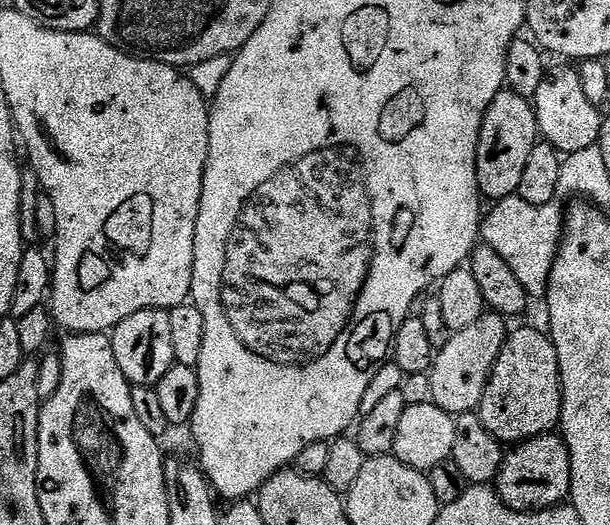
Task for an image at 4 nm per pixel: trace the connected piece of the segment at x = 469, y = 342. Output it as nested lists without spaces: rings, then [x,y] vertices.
[[[488,311],[478,319],[478,323],[466,327],[466,331],[451,334],[447,343],[439,346],[428,373],[431,404],[442,407],[442,411],[453,415],[475,413],[479,410],[482,395],[488,386],[488,377],[506,340],[504,325],[505,318]]]

